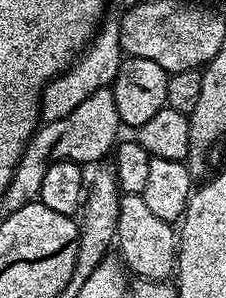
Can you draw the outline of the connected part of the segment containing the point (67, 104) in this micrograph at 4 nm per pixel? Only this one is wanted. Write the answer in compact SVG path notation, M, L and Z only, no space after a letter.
M112 20L112 22L106 23L105 21L85 50L81 51L78 58L71 63L71 66L56 78L51 79L49 85L46 86L45 92L42 94L41 119L48 123L63 119L77 105L82 104L88 96L92 96L92 93L113 85L123 61L124 53L120 42L118 22Z

